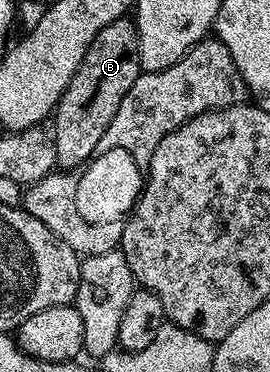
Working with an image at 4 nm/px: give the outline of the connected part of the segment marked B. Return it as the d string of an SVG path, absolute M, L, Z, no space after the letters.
M123 17L104 25L100 33L88 45L84 61L76 69L72 81L64 89L58 106L52 112L52 126L56 137L57 166L62 169L78 169L98 151L100 137L108 129L120 101L138 80L138 28L129 18Z

